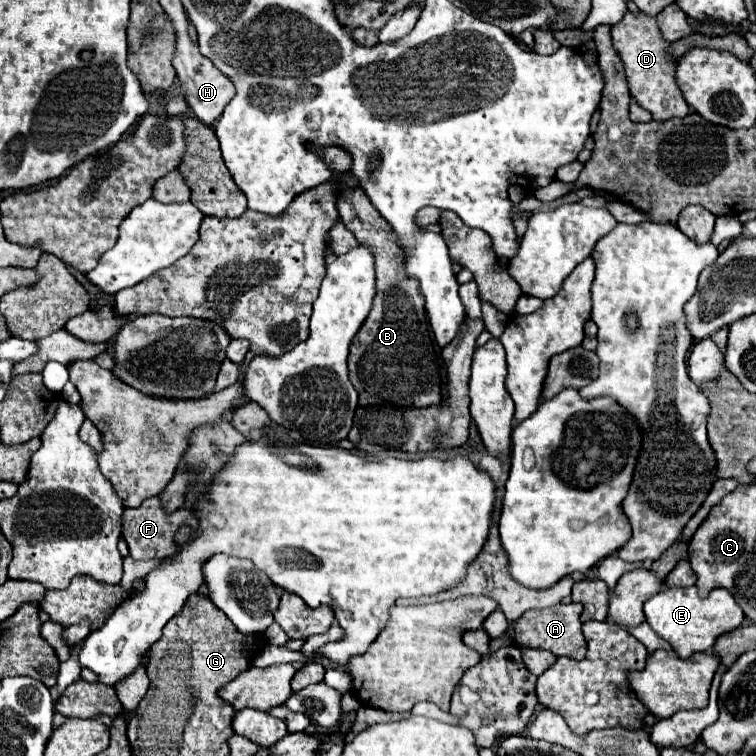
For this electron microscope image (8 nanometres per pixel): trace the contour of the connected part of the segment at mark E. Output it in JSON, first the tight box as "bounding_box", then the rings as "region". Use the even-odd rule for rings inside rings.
{"bounding_box":[645,586,745,658],"region":[[[695,586],[661,590],[647,600],[645,616],[651,628],[673,646],[679,658],[689,658],[695,652],[709,652],[721,634],[739,628],[745,620],[741,606],[735,602],[729,590],[715,588],[707,598],[699,598]]]}

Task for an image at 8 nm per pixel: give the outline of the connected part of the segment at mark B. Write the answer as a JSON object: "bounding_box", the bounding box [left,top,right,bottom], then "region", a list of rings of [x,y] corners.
{"bounding_box":[337,188,441,406],"region":[[[347,188],[341,192],[337,200],[337,208],[341,214],[343,224],[353,236],[365,244],[373,258],[375,258],[375,280],[377,280],[377,294],[373,298],[373,308],[355,334],[349,352],[349,380],[359,392],[359,406],[373,406],[373,404],[395,404],[395,406],[437,406],[441,402],[441,372],[439,372],[439,358],[435,350],[435,340],[431,334],[431,326],[425,314],[425,298],[419,292],[419,282],[405,272],[405,250],[397,242],[395,232],[391,226],[381,220],[379,212],[373,208],[369,198],[361,188]]]}

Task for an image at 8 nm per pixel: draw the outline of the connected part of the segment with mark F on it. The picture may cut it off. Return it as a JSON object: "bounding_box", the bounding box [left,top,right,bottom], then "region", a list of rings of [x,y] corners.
{"bounding_box":[121,496,197,560],"region":[[[155,496],[155,498],[145,500],[139,508],[127,508],[123,512],[121,524],[123,524],[123,538],[127,540],[131,558],[135,558],[135,560],[153,560],[153,558],[161,560],[161,558],[169,558],[169,556],[175,554],[175,550],[177,550],[177,544],[175,544],[175,532],[177,532],[177,528],[181,524],[197,528],[197,518],[187,508],[175,510],[171,514],[163,512],[161,500]]]}

